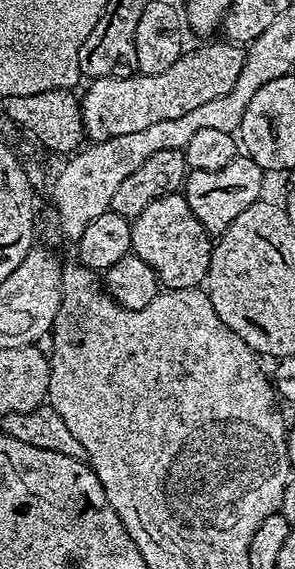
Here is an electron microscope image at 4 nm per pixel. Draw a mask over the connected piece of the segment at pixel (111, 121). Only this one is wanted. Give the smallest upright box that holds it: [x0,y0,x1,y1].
[80,41,244,141]

